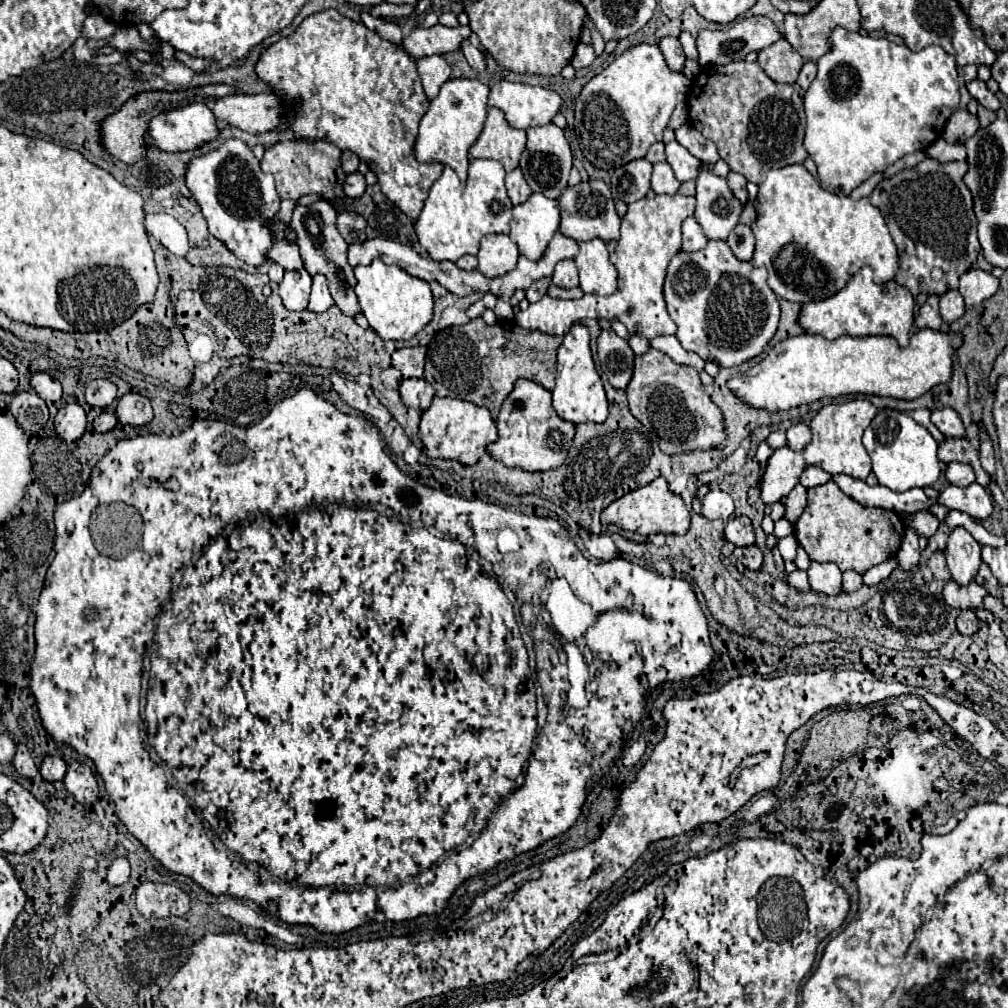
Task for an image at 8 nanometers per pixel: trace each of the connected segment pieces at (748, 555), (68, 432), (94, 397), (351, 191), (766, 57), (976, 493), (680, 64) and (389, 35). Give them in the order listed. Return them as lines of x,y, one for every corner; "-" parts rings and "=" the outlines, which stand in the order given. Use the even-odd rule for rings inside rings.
756,546
734,548
734,558
738,562
742,562
748,570
760,570
760,566
762,566
762,552
=
66,404
54,418
56,432
62,440
74,442
86,432
86,412
80,404
=
98,378
86,386
86,402
94,408
106,408
116,400
116,386
106,380
=
352,172
346,176
346,184
344,184
344,192
348,198
360,198
366,192
366,180
364,174
360,172
=
782,38
776,44
758,52
758,64
774,82
796,84
804,60
800,54
796,54
796,50
792,50
790,42
=
978,482
966,488
950,484
944,492
940,492
938,504
948,506
950,510
966,512
976,520
986,520
992,514
992,496
=
662,38
660,42
660,50
666,58
666,64
672,72
682,72
684,70
684,62
686,62
686,56
684,56
684,50
682,50
682,44
678,42
678,38
=
362,10
360,16
364,25
368,26
372,32
380,34
384,40
388,40
392,44
400,44
402,42
400,26
394,26
390,20
384,20
384,18
372,18
368,10

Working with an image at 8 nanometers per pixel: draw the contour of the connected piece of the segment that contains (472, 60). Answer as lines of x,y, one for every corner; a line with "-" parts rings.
468,40
462,44
462,52
464,52
464,56
466,56
468,64
470,64
476,72
484,72
484,70
486,70
486,60
484,60
484,54
482,54
478,48
474,48

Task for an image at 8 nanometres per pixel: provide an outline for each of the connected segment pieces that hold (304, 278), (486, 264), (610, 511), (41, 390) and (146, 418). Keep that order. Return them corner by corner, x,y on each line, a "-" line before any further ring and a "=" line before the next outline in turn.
300,268
292,272
284,272
284,280
280,282
280,298
288,310
304,310
308,306
312,276
=
488,234
480,240
478,252
478,270
488,276
504,276
506,272
516,268
518,262
518,246
506,234
=
656,478
650,484
636,488
628,492
626,496
614,500
604,512
602,512
602,524
614,524
624,530
638,532
642,536
650,534
686,534
690,528
690,512
680,496
668,490
668,484
664,478
=
38,372
32,376
32,388
36,390
36,394
48,402
58,402
62,398
62,386
58,380
50,378
44,372
=
124,394
116,404
116,416
120,424
130,426
144,426
152,420
152,406
150,400
142,394

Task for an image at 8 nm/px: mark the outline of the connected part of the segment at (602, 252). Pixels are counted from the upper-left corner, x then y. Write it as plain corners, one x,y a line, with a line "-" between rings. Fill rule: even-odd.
594,238
588,242
580,242
580,254
574,262
578,266
582,292
596,292
600,296
616,292
618,272
610,262
610,254
602,240

